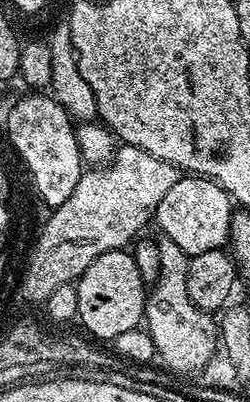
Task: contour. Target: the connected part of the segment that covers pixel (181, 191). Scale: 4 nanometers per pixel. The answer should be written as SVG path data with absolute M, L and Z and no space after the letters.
M183 174L177 182L173 182L173 187L165 193L165 198L161 198L161 206L157 206L153 220L159 223L159 232L169 237L181 250L187 252L188 257L197 254L205 254L205 250L217 250L223 248L231 238L231 214L233 211L233 201L231 195L221 187L215 180L208 180L206 176L194 174Z

